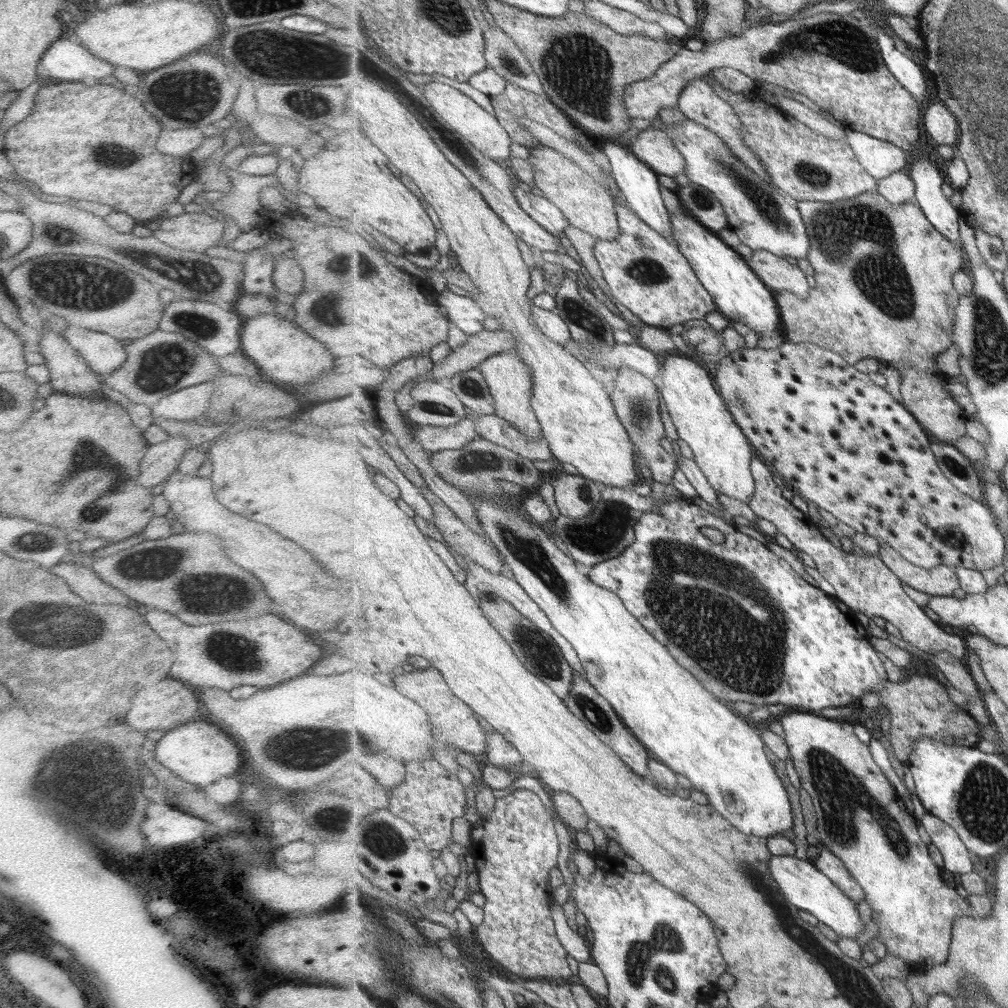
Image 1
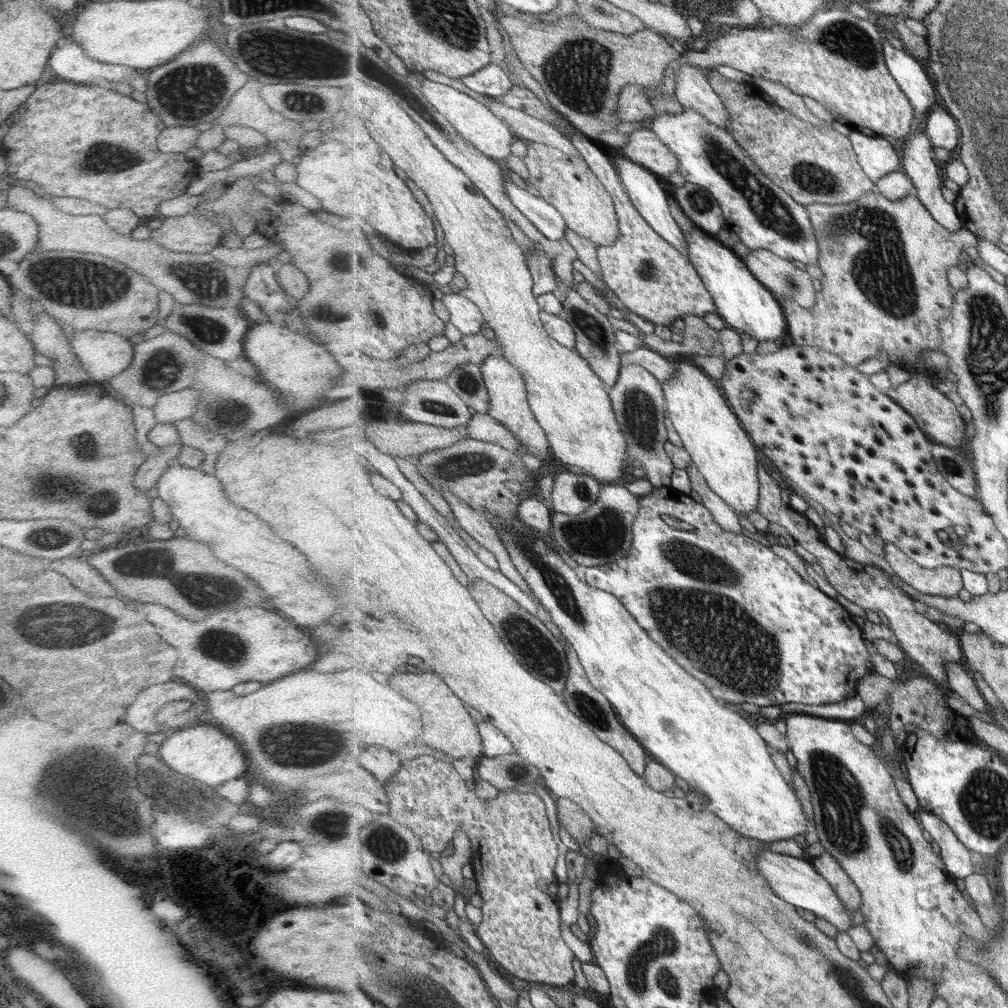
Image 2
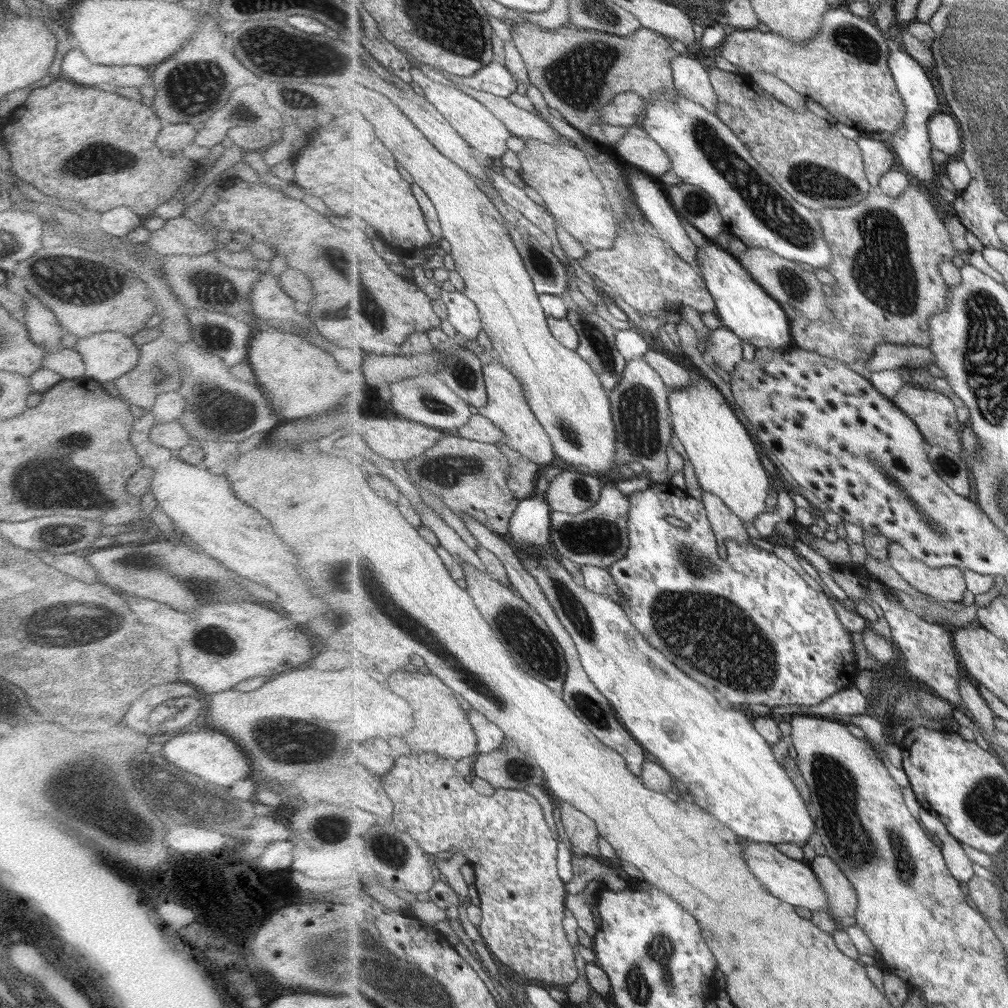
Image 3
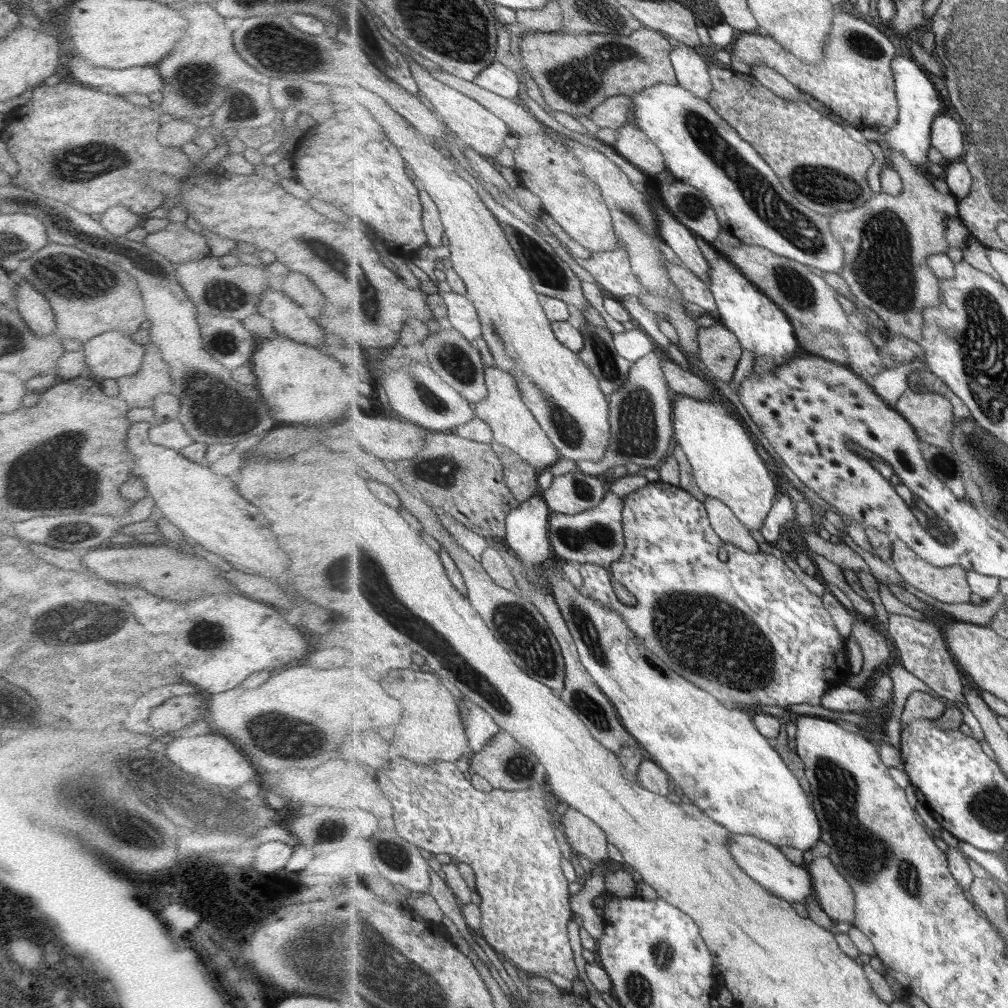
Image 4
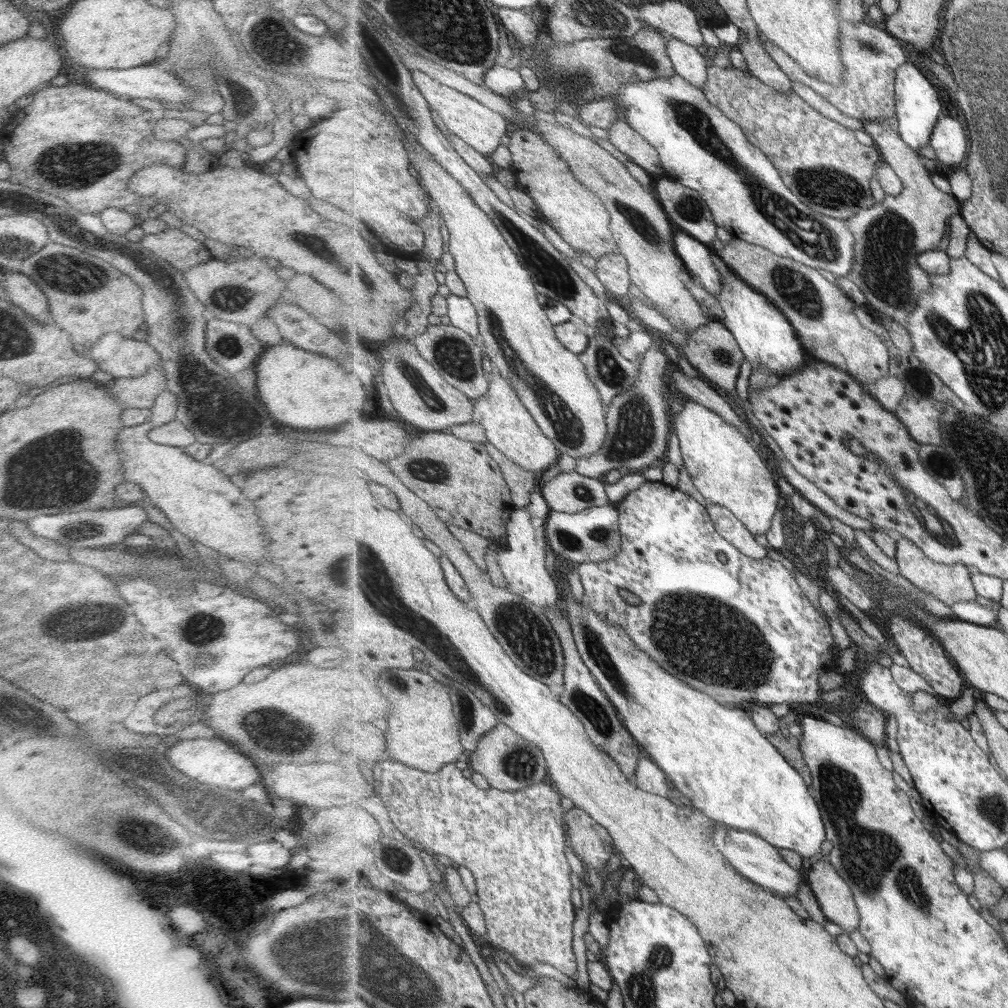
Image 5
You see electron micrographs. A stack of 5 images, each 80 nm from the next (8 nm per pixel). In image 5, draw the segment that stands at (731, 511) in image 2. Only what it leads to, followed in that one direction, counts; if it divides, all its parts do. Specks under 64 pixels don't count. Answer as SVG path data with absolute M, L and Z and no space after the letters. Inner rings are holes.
M708 503L706 505L713 522L717 524L717 532L736 546L742 553L755 560L767 556L768 547L761 546L754 534L726 506Z

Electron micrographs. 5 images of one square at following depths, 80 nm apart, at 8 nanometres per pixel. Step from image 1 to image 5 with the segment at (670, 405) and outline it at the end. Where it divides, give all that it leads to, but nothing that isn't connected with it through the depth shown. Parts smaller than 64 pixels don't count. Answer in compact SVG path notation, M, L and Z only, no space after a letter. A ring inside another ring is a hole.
M687 399L681 412L676 414L674 428L680 438L687 472L707 502L726 506L753 534L766 536L784 496L762 452L749 442L739 427L691 399Z

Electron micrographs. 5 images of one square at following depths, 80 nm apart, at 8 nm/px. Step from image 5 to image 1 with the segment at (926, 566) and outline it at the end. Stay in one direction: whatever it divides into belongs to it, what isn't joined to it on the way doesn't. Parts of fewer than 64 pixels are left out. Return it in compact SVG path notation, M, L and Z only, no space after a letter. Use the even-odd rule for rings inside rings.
M880 539L879 556L903 583L929 596L952 596L955 590L961 588L955 568L939 565L925 569L911 564L883 539Z

